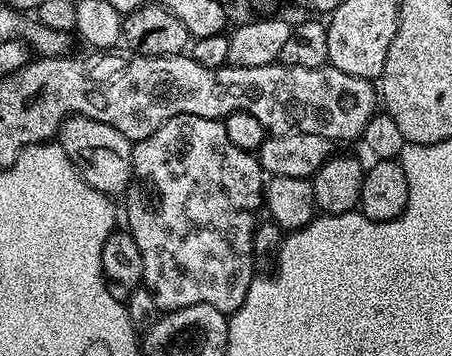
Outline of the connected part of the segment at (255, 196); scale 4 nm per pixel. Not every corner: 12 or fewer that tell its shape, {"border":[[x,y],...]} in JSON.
{"border":[[177,115],[133,144],[125,226],[159,312],[256,277],[257,154]]}

